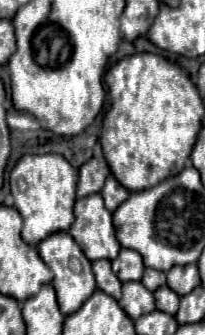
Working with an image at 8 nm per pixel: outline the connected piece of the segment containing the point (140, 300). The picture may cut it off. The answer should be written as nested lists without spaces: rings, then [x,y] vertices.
[[[123,283],[123,297],[119,301],[121,309],[127,313],[129,319],[139,319],[141,315],[147,315],[155,311],[155,299],[153,293],[145,289],[143,283]]]

